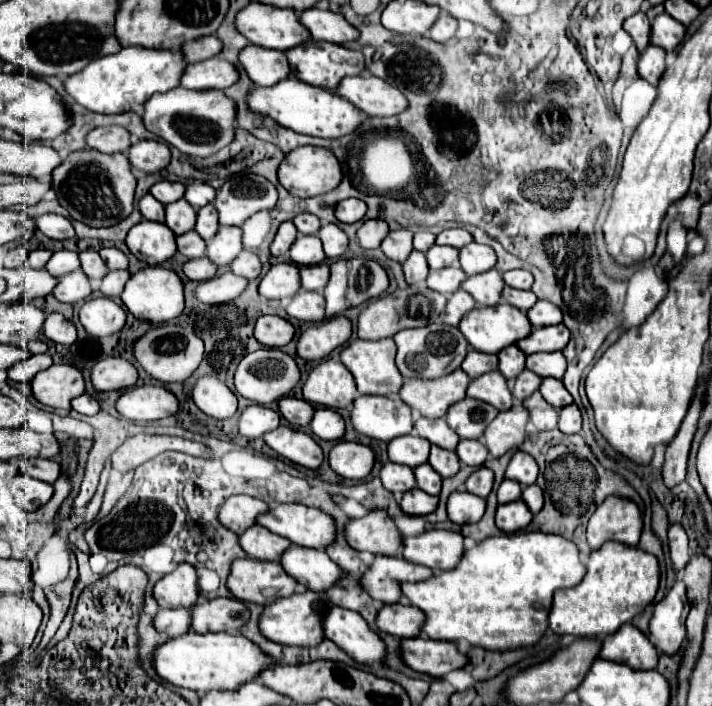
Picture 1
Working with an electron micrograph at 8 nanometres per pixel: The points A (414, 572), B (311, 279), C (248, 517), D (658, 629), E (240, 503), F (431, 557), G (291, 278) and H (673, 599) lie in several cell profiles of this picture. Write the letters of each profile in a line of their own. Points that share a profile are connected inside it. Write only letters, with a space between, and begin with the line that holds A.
A
B
C E
D H
F
G

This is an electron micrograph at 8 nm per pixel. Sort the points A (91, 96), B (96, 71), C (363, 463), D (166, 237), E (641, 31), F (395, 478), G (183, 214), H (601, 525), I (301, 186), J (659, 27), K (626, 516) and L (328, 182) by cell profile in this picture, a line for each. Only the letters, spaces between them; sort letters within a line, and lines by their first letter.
A B
C
D
E
F
G
H K
I L
J

